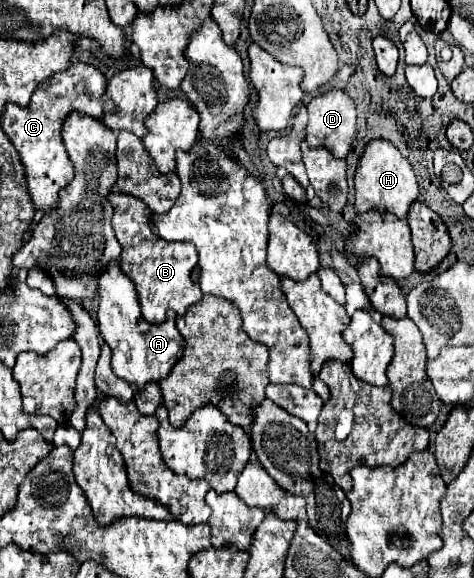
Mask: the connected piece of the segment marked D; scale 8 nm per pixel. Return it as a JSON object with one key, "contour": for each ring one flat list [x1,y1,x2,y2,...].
{"contour":[[333,89,333,91,325,91,317,97,313,97,309,101,307,109,309,109,309,125,307,125,307,139,305,141,311,147,327,147,331,153,345,159,351,149,351,141,355,137,357,109,353,105,353,99,345,91]]}

